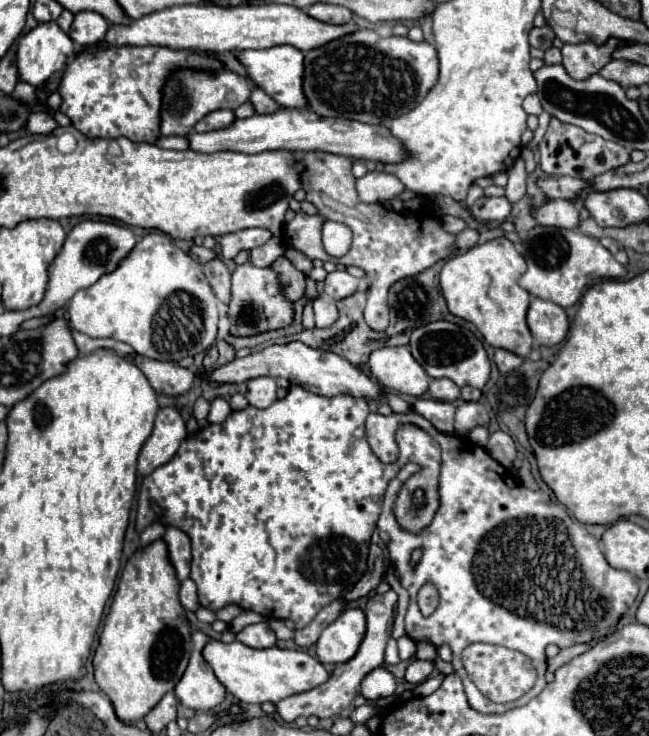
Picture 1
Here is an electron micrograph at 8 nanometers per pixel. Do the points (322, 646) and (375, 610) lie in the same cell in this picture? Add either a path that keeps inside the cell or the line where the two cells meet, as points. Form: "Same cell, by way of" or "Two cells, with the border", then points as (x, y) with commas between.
Two cells, with the border (333, 666), (348, 662), (348, 660), (351, 660), (356, 655), (367, 630), (367, 618), (363, 610)

